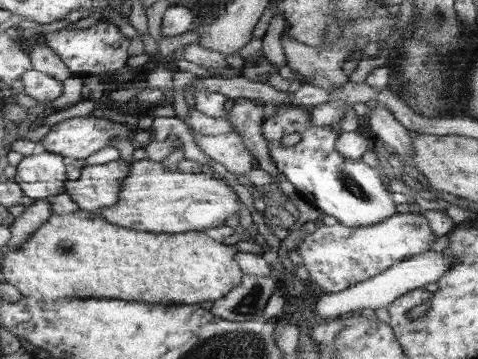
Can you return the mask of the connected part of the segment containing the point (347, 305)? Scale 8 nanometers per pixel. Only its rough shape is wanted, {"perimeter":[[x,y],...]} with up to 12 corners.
{"perimeter":[[447,249],[398,263],[346,291],[322,295],[314,311],[328,319],[387,308],[451,267]]}

